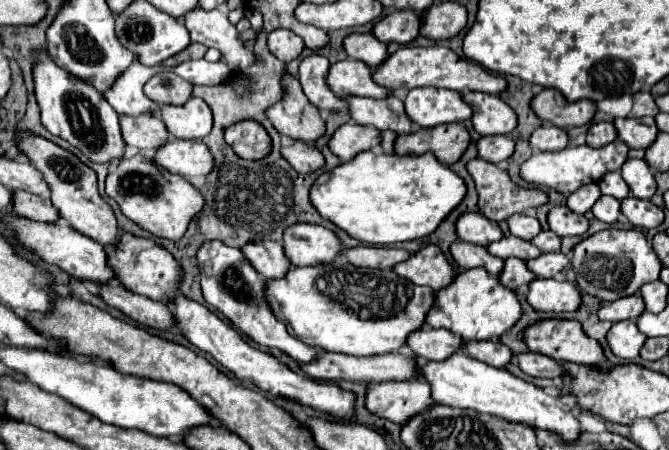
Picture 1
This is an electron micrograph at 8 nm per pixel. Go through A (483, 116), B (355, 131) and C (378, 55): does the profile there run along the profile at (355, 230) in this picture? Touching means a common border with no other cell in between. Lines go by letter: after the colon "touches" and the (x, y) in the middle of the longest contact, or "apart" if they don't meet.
A: apart
B: touches (354, 155)
C: apart

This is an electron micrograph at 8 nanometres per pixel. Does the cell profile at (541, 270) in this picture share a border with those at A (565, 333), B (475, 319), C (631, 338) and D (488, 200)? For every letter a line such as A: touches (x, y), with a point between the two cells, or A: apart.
A: apart
B: apart
C: apart
D: apart

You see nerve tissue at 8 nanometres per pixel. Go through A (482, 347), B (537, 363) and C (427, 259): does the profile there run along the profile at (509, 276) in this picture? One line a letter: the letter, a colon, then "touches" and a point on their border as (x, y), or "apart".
A: apart
B: apart
C: apart

